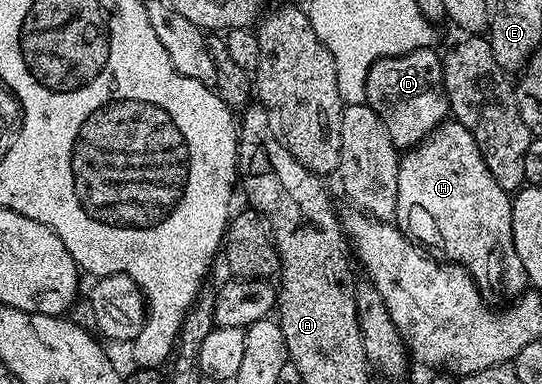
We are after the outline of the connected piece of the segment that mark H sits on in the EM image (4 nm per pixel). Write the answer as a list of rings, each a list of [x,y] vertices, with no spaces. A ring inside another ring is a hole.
[[[446,119],[418,145],[404,150],[399,160],[401,170],[395,221],[405,236],[430,250],[438,249],[446,262],[462,265],[473,276],[477,288],[486,294],[516,299],[526,292],[525,268],[513,242],[513,202],[510,194],[495,183],[491,171],[487,171],[487,163],[483,163],[483,155],[479,155],[479,143],[475,143],[475,135],[471,135],[471,131],[456,119]]]

